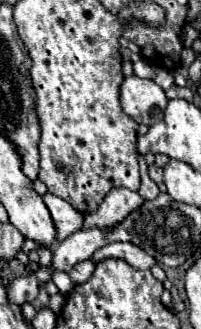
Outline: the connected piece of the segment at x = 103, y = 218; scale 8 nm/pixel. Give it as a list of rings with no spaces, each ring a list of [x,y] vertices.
[[[124,187],[112,189],[104,197],[98,211],[86,215],[84,227],[96,227],[96,225],[104,227],[104,229],[114,227],[124,217],[128,217],[134,209],[138,209],[142,203],[144,203],[144,199],[136,191],[130,191],[130,189],[124,189]]]

